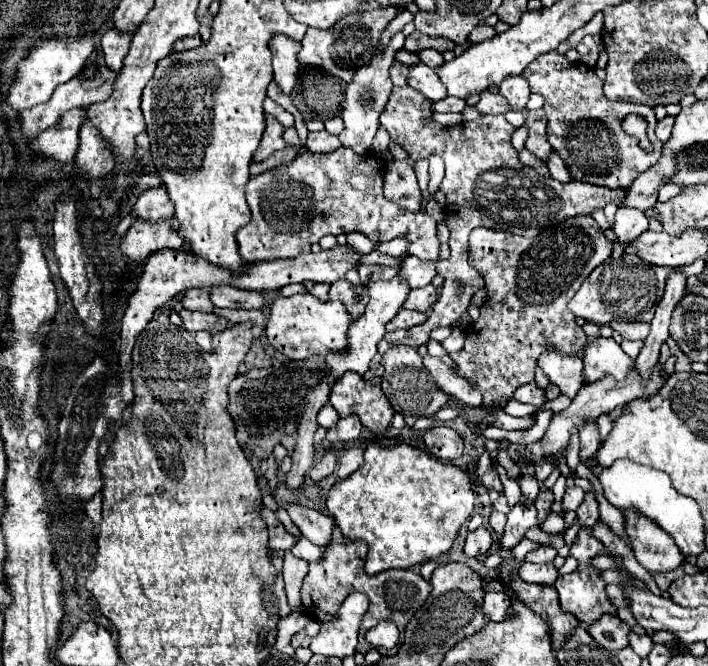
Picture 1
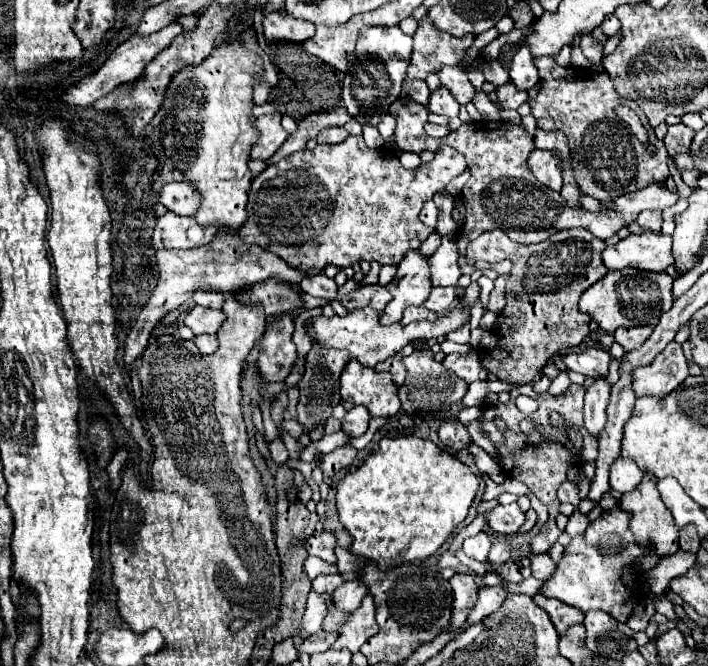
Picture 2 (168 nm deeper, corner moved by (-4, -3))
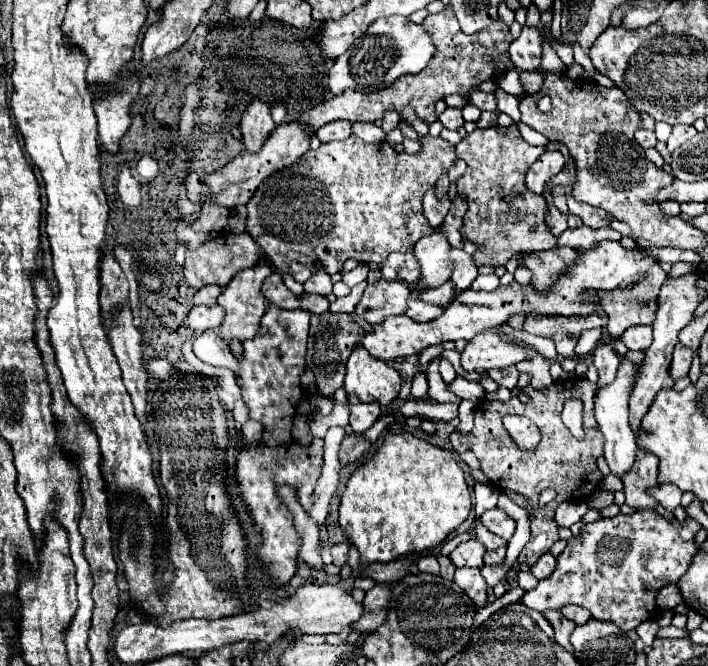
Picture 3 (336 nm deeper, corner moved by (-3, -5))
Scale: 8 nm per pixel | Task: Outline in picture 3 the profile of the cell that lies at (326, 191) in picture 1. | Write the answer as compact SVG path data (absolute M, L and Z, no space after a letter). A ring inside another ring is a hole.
M352 134L348 140L328 142L320 144L318 150L308 150L290 168L272 174L258 186L248 202L248 234L280 272L290 272L298 282L306 282L318 268L336 274L348 258L378 266L390 252L412 250L422 236L432 234L432 226L422 212L422 196L456 160L454 146L442 136L424 134L418 142L422 150L418 154L406 154L396 152L388 142L368 144Z

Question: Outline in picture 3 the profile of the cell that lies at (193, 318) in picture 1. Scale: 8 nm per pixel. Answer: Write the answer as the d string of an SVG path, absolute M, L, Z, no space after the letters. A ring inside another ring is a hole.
M220 304L192 306L192 310L188 312L188 326L198 334L210 328L220 328L222 320L224 320L224 308Z

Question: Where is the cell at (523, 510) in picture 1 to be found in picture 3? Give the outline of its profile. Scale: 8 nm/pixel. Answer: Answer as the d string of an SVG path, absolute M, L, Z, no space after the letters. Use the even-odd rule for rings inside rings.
M500 508L486 510L486 512L482 514L482 524L484 524L490 532L494 532L496 536L506 538L506 540L510 540L512 534L514 534L514 530L516 530L514 520L512 520L506 512L502 512Z

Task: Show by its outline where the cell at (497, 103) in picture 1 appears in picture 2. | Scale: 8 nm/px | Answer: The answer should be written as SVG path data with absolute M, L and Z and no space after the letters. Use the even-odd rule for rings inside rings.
M511 82L499 86L499 88L495 90L495 94L497 94L497 104L499 104L501 108L513 108L513 110L517 110L517 108L527 100L527 92L517 90Z

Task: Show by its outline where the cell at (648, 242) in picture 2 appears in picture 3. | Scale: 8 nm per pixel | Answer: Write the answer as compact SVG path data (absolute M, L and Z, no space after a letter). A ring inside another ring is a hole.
M602 240L596 242L592 250L578 250L578 258L570 264L570 268L562 274L558 274L558 280L550 290L538 292L532 284L520 286L518 282L512 282L508 286L498 286L492 292L476 292L472 288L462 290L454 302L444 310L444 314L430 322L414 322L408 316L390 316L384 324L378 324L372 334L366 334L362 340L362 346L378 360L390 362L400 356L412 356L422 352L428 346L438 346L444 342L456 342L456 340L472 340L476 334L482 334L490 328L502 326L508 322L510 316L522 314L522 316L574 316L574 314L592 314L600 306L598 292L608 292L616 288L628 288L632 282L642 280L642 274L654 264L656 260L652 256L644 256L638 248L626 250L620 246L620 242ZM586 292L588 302L582 300L582 294Z

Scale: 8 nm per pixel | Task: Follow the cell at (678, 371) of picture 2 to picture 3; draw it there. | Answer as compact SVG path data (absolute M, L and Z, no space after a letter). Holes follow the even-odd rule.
M678 342L678 346L674 348L674 358L672 358L672 366L670 366L670 376L676 378L686 378L688 370L692 364L692 350L686 348L684 344Z

